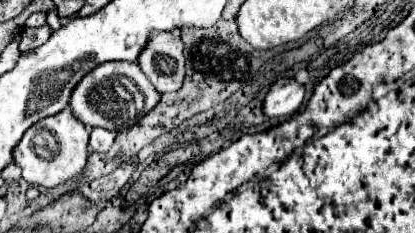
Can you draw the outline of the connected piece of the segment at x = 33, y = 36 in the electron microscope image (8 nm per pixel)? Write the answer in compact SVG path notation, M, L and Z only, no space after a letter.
M43 24L43 26L39 26L39 28L25 28L25 30L21 32L19 50L21 50L21 52L33 50L33 48L41 46L49 36L51 36L51 28L49 28L49 24Z

